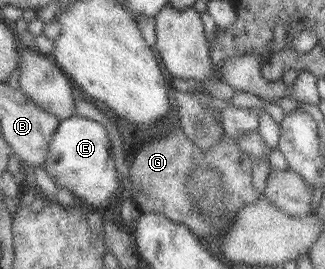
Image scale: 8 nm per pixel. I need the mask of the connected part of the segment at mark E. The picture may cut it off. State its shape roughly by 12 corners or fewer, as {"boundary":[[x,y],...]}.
{"boundary":[[59,120],[41,168],[103,210],[122,189],[104,127]]}

